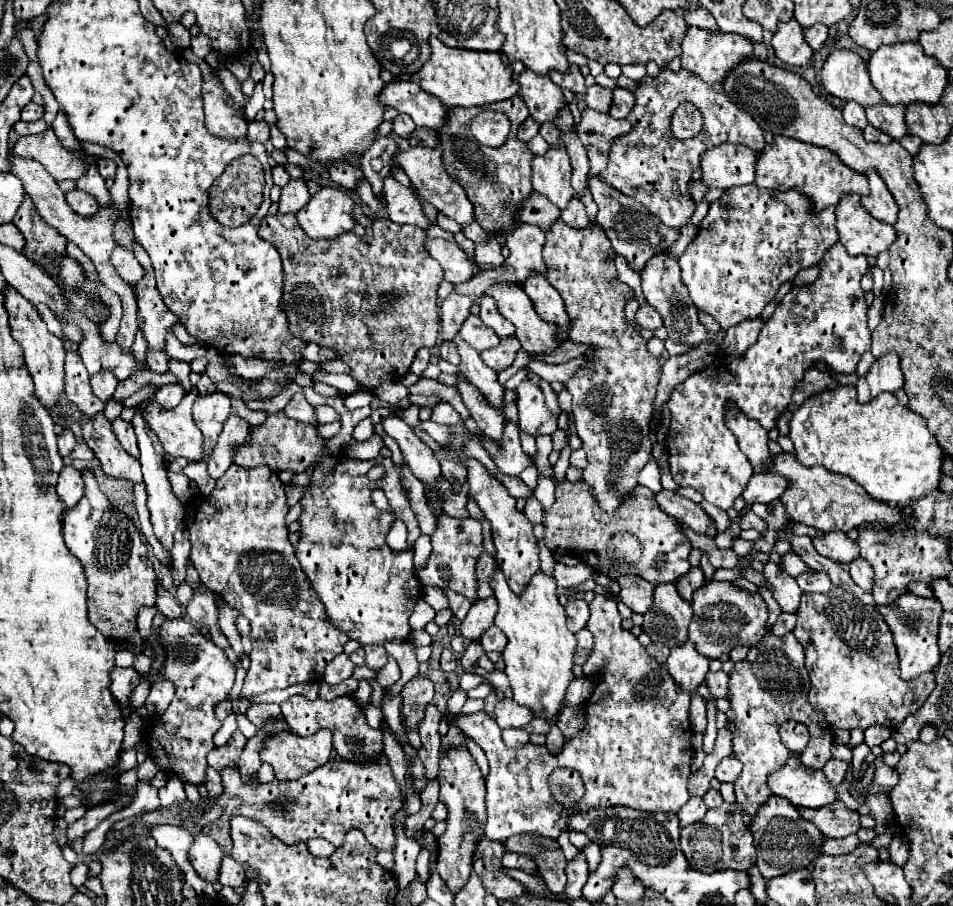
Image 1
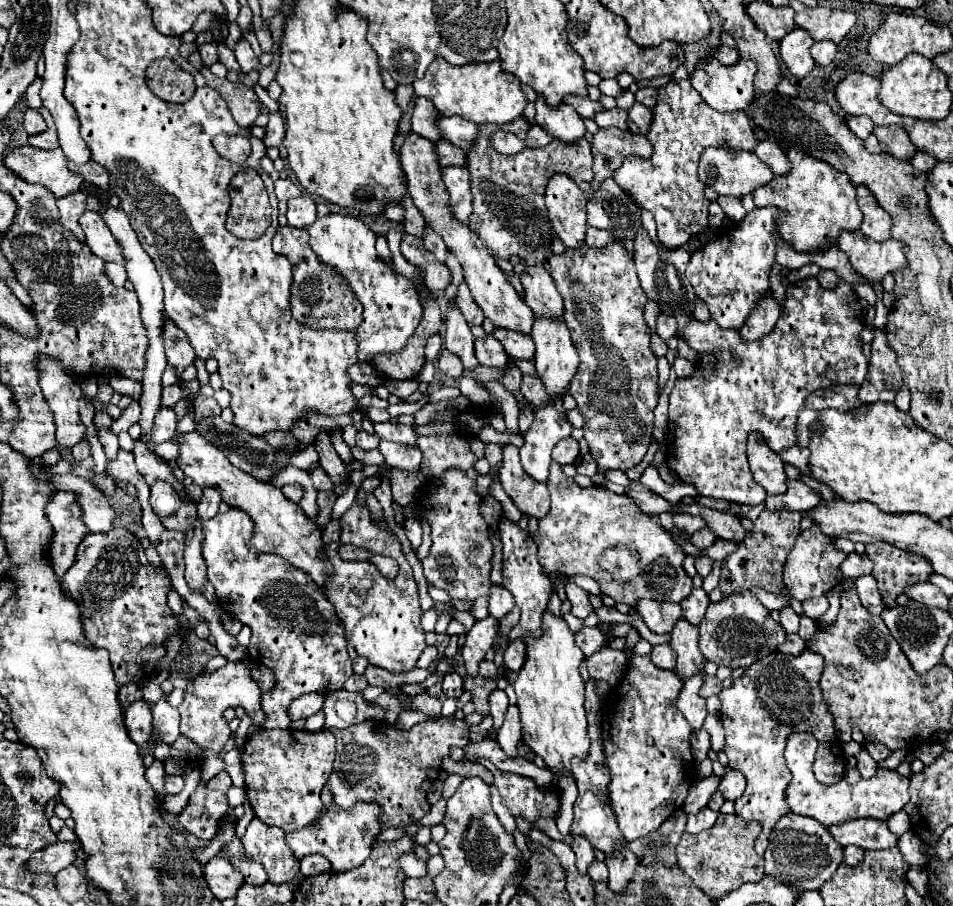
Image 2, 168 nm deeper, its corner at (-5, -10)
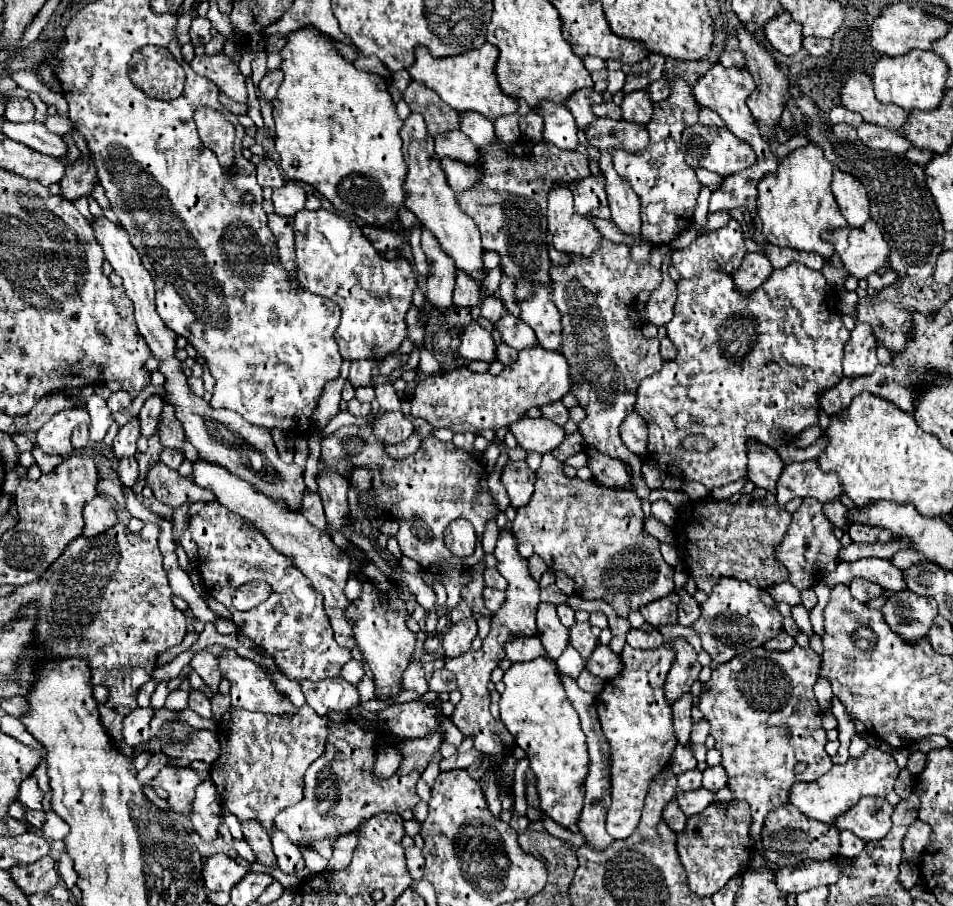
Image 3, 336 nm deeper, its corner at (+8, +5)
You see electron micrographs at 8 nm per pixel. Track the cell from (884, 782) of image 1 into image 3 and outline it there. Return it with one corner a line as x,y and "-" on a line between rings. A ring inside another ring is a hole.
868,748
860,758
850,758
842,766
832,766
832,770
820,776
816,782
794,784
794,788
790,788
788,800
802,814
824,824
834,824
834,818
852,808
862,796
888,796
888,792
892,792
894,788
898,774
900,768
888,752
882,752
880,748

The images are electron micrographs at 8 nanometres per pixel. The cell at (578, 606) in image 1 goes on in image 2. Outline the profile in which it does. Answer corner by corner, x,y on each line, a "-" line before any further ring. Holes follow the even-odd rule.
583,627
575,635
575,643
585,653
585,657
591,657
605,645
605,635
597,627

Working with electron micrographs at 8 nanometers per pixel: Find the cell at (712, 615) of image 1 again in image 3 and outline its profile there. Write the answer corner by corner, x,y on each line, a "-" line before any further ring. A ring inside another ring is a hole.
720,580
708,600
700,604
700,610
702,614
692,624
692,628
700,636
702,648
718,664
732,660
736,654
762,646
782,630
782,616
776,610
776,602
768,596
766,590
754,588
744,580

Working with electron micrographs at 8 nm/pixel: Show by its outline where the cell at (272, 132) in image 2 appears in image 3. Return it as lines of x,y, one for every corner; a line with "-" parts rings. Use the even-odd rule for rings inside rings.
280,70
266,72
266,76
264,76
262,82
260,82
260,92
262,92
262,98
264,98
266,102
272,102
272,100
274,100
280,82
282,82
282,72
280,72

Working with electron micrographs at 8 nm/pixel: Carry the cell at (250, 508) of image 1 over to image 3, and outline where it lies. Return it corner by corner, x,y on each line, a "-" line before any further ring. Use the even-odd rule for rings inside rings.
218,502
206,504
192,516
190,532
192,540
198,544
196,568
204,580
204,588
208,588
210,596
226,608
232,606
232,592
250,580
264,580
272,586
268,600
256,608
248,612
240,612
234,606
230,608
240,634
254,640
258,648
274,658
278,670
290,680
316,682
340,676
340,668
352,658
350,650
336,644
322,604
322,594
314,592
310,580
306,580
286,556
270,548
268,540
258,530
246,526
242,518
228,508
222,508

